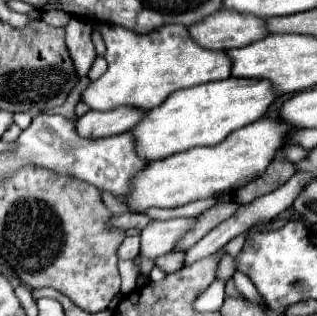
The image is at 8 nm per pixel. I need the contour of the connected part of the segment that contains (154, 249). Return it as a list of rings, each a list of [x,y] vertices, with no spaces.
[[[194,217],[190,219],[170,219],[170,221],[150,221],[142,233],[142,247],[140,247],[140,259],[158,259],[166,253],[172,251],[174,243],[178,241],[178,237],[182,237],[182,233],[186,233],[186,229],[190,229],[190,225],[194,225]]]

